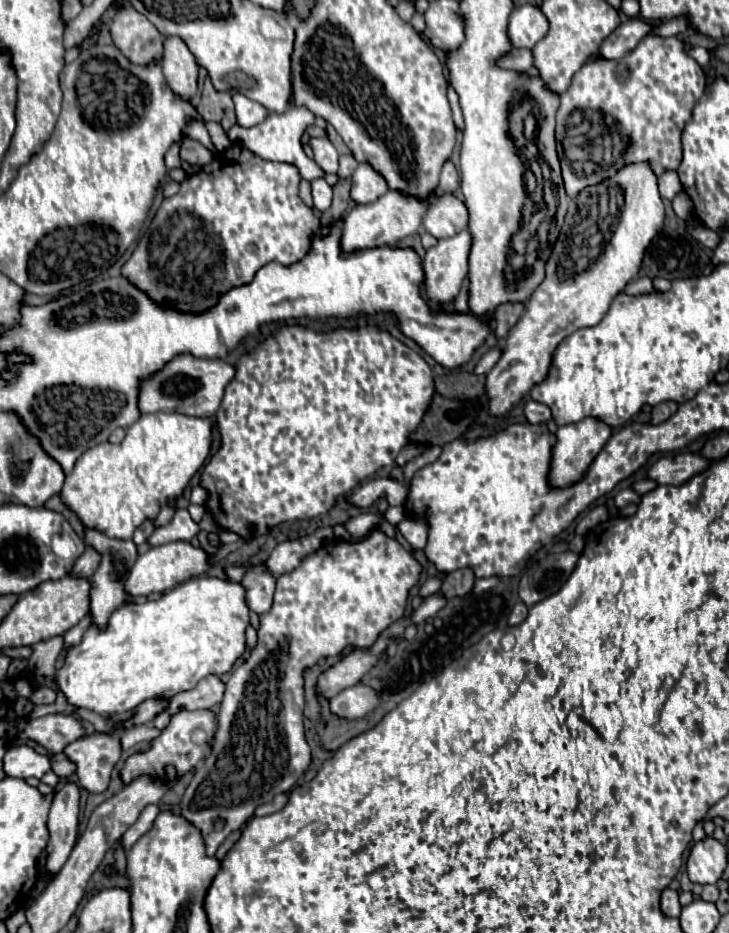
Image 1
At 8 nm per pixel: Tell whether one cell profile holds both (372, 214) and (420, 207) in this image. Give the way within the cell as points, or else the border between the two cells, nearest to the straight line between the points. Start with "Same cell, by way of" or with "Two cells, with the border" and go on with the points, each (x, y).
Same cell, by way of (396, 211)

